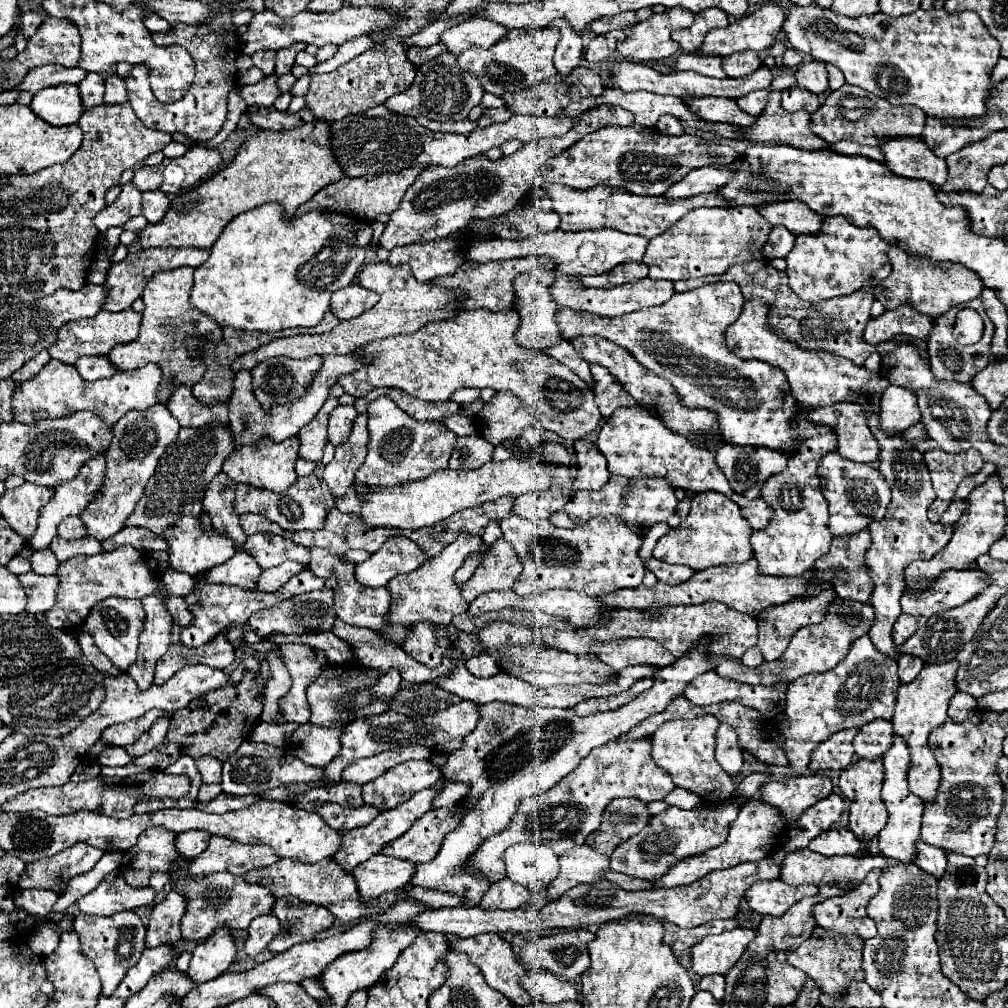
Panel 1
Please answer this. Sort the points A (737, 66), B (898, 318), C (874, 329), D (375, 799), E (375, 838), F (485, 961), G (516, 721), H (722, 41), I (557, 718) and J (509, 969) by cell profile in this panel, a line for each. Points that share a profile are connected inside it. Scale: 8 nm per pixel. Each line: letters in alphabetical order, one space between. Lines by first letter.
A
B C
D
E
F J
G I
H

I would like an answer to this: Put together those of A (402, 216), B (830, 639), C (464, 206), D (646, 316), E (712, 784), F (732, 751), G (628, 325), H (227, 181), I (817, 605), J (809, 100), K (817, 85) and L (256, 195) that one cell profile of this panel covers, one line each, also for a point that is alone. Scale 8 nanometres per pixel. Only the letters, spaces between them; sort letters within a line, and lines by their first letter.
A C
B
D G
E
F
H L
I
J
K

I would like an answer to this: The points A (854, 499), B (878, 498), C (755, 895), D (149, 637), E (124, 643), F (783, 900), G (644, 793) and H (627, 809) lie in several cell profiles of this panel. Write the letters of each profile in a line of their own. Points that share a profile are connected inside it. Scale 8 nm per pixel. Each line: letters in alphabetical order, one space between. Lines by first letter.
A B
C F
D
E
G
H

